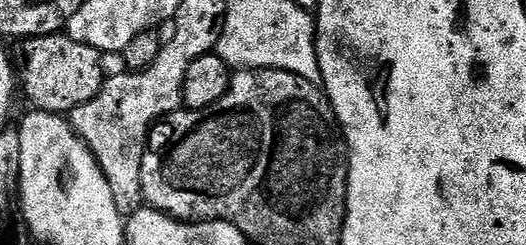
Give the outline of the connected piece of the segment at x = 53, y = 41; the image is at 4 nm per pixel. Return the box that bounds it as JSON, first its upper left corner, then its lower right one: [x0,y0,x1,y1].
[18,32,106,116]

